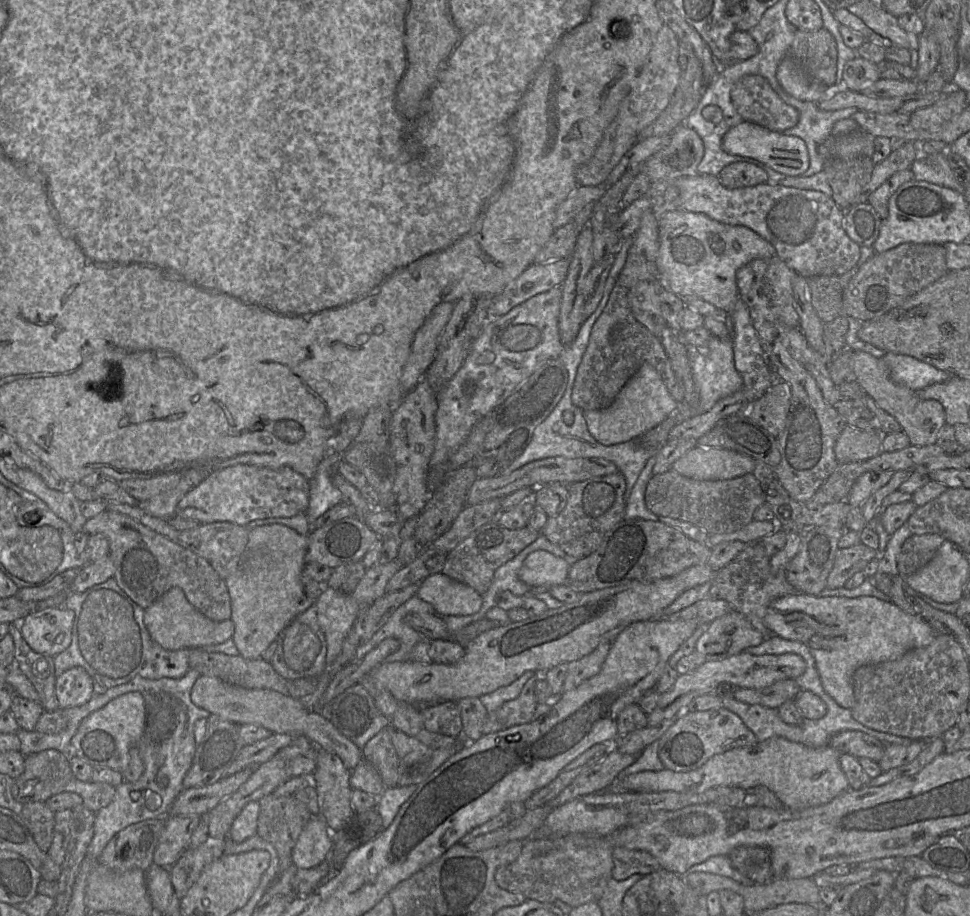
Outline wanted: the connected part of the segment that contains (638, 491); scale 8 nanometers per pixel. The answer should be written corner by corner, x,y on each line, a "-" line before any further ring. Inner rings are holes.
656,456
651,457
641,471
639,478
632,489
626,503
625,519
641,518
645,520
662,522
662,515
656,515
646,505
645,492
649,480
654,476
653,467
656,463

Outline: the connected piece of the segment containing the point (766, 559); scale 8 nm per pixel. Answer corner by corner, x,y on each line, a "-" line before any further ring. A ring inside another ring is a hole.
781,528
771,535
763,536
748,544
727,566
716,572
712,582
709,598
726,600
735,611
743,614
754,628
770,636
764,623
769,605
776,599
796,593
787,580
787,573
772,573
770,560
773,555
782,550
787,541
787,533

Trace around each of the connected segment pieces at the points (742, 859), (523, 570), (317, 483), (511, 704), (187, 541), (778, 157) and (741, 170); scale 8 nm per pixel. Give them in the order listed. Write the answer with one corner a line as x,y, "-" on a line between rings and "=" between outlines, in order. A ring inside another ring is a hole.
740,846
728,855
732,866
755,884
766,884
774,879
771,850
768,847
=
545,550
530,553
518,572
519,579
532,589
549,589
565,584
569,563
=
329,452
319,464
315,476
309,480
309,505
304,513
296,516
279,517
278,522
294,529
301,535
310,533
310,525
326,511
341,503
342,494
332,482
337,464
343,460
342,454
=
537,673
529,678
517,698
503,703
497,710
488,714
482,727
483,735
533,721
537,706
535,688
542,676
543,673
=
110,501
107,502
107,509
125,514
137,520
148,528
166,536
171,541
206,559
223,580
225,580
237,568
246,548
251,530
247,528
246,525
241,526
230,522
213,522
200,524
196,528
190,530
177,530
173,528
166,519
157,518
146,513
138,506
138,504
129,505
=
746,120
724,135
722,147
729,154
754,158
786,176
801,176
809,168
809,153
803,139
771,131
=
749,162
731,163
718,176
722,185
730,189
756,186
769,181
766,171

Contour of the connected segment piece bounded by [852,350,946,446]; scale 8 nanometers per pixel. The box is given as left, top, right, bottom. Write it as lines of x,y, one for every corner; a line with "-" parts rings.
852,350
853,378
863,391
871,396
877,405
892,415
909,437
911,445
927,446
935,444
941,428
946,424
943,405
935,400
923,400
916,391
895,383
882,360
861,350

